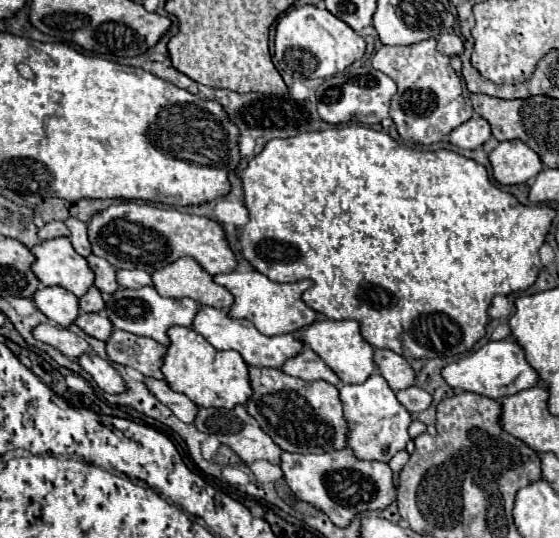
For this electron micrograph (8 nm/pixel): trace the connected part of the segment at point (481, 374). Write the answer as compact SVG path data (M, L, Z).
M513 339L485 343L475 353L445 365L441 369L441 377L453 389L479 393L479 395L485 395L489 399L503 399L503 397L513 395L517 391L529 389L529 387L537 385L537 381L539 381L539 375L535 373L535 369L531 369L527 365L527 359L523 357L523 349L519 349L517 341L513 341Z

